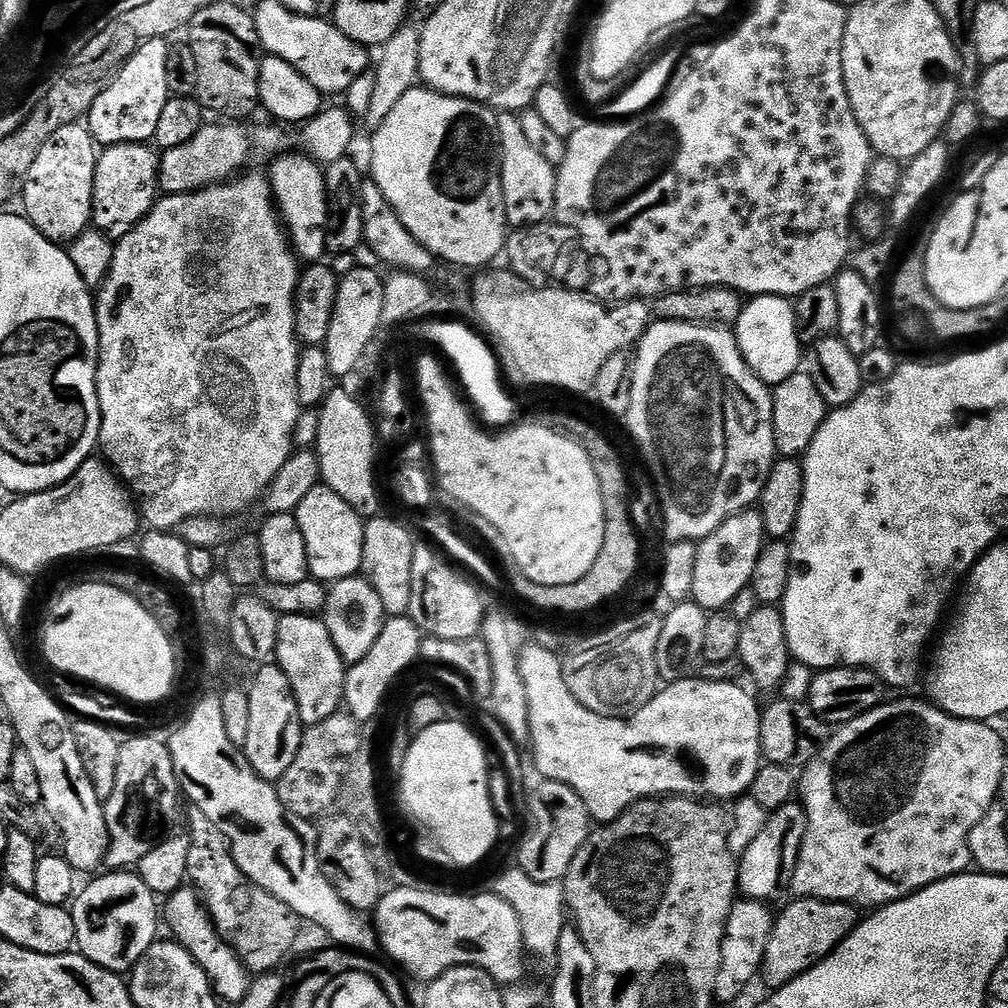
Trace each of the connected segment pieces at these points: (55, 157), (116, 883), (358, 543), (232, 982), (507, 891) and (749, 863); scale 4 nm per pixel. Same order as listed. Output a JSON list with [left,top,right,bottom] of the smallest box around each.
[[22,122,97,242],[69,870,160,975],[295,483,365,582],[162,886,250,1005],[491,866,566,957],[738,802,807,902]]

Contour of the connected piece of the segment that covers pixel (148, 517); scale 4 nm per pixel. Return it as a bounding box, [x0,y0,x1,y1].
[94,172,302,530]

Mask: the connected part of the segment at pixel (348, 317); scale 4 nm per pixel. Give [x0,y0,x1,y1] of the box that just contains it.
[322,267,385,378]

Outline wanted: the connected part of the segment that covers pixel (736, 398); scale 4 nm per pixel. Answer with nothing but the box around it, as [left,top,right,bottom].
[626,320,778,542]

